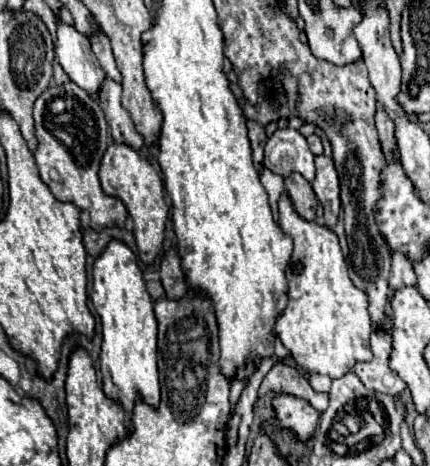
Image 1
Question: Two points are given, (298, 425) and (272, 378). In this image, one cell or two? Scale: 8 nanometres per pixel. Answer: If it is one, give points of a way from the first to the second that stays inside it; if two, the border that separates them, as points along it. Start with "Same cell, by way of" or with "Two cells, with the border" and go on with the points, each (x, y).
Two cells, with the border (272, 394), (286, 392), (286, 394), (292, 394), (292, 396), (305, 398), (321, 413)

